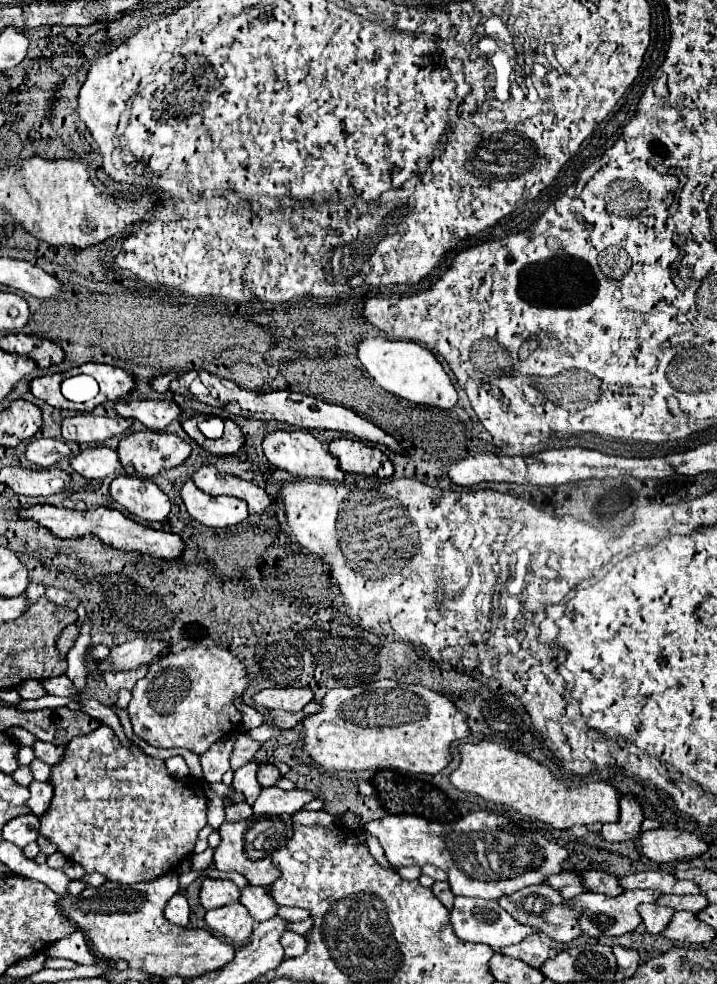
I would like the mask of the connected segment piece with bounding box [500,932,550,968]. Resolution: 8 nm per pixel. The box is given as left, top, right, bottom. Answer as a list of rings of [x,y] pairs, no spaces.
[[[534,932],[514,946],[504,946],[500,950],[500,954],[510,956],[510,958],[518,958],[518,960],[530,964],[532,968],[540,968],[540,962],[544,962],[550,954],[550,946],[540,938],[540,934]]]

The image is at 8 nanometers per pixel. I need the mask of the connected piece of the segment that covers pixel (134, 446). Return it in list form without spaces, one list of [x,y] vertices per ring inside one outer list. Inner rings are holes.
[[[140,430],[122,438],[116,452],[124,466],[132,462],[140,476],[150,478],[180,466],[190,454],[190,444],[180,440],[176,434]]]

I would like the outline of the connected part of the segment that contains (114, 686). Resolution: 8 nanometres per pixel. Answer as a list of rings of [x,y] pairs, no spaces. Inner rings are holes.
[[[142,664],[142,666],[132,668],[132,670],[105,672],[103,677],[110,690],[120,690],[121,688],[132,690],[136,680],[142,678],[146,672],[148,672],[148,666]]]

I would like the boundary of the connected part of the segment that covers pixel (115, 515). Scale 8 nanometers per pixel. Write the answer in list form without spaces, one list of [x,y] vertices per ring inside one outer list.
[[[32,506],[28,510],[20,510],[18,514],[20,514],[20,518],[34,520],[34,522],[40,522],[42,526],[48,526],[48,530],[52,530],[60,538],[76,538],[76,536],[84,536],[84,534],[96,534],[98,538],[102,538],[102,542],[108,542],[110,546],[116,546],[118,550],[140,550],[140,552],[146,552],[146,554],[152,554],[158,558],[168,558],[168,560],[178,558],[184,550],[184,542],[180,536],[146,528],[112,508],[92,508],[92,510],[76,512],[76,510],[68,510],[62,506],[60,508],[58,506]]]

